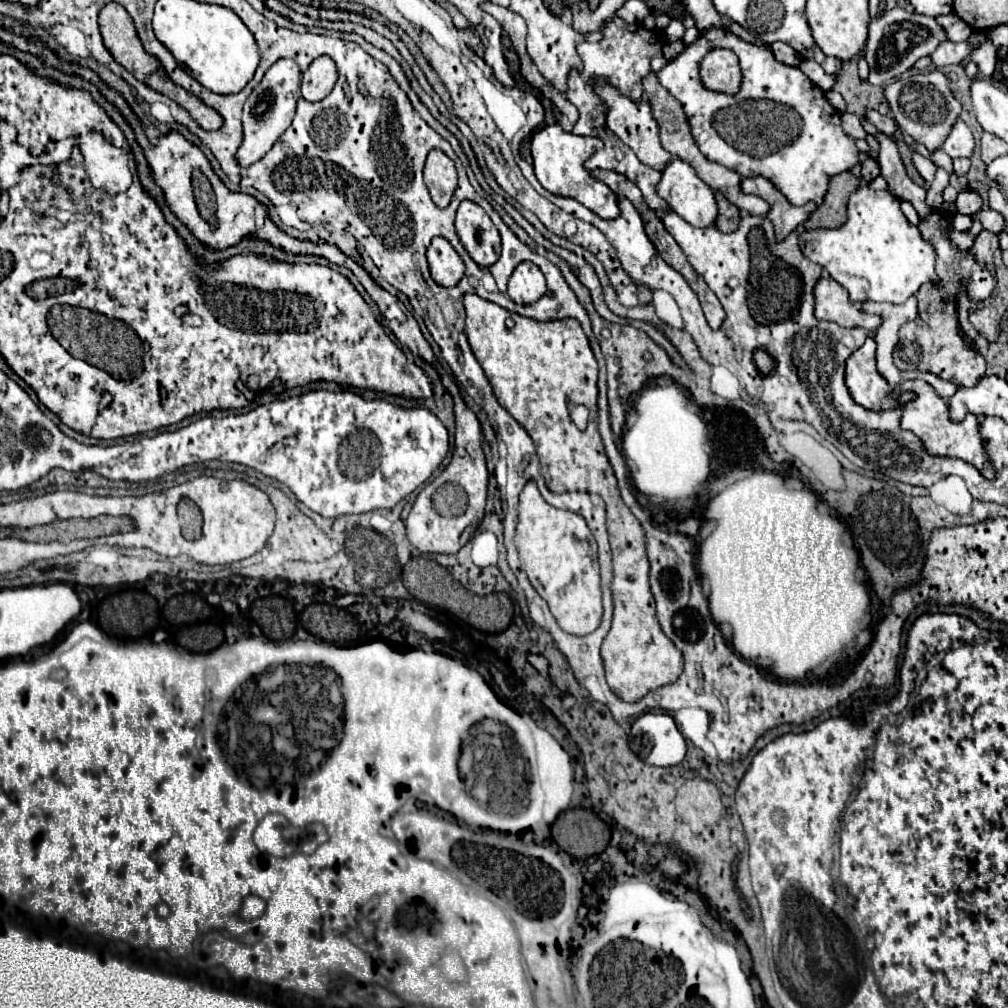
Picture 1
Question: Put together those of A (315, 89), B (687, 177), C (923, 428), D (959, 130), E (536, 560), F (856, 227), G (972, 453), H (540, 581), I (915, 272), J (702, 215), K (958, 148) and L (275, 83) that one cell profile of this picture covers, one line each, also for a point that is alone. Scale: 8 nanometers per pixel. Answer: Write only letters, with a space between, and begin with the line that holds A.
A
B J
C G
D K
E H
F I
L

